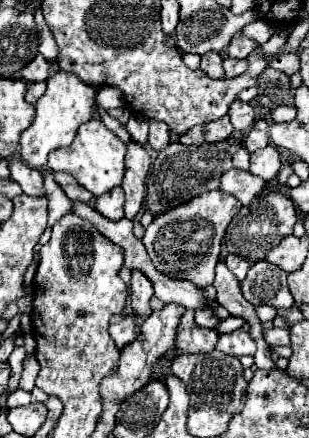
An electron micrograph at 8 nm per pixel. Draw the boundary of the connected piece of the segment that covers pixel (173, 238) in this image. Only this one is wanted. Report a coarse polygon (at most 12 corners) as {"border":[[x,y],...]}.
{"border":[[207,191],[155,217],[157,271],[207,287],[241,203]]}

